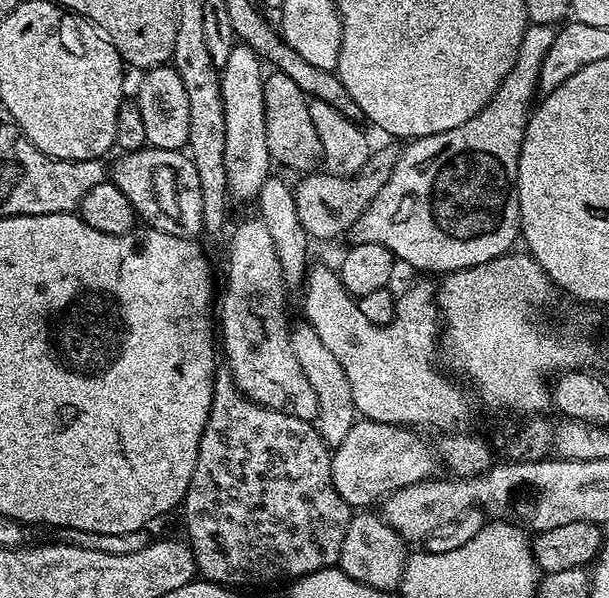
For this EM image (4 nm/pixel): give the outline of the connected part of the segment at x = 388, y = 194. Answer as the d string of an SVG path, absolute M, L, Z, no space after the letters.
M530 23L524 33L524 41L520 41L520 53L516 57L516 65L512 65L512 73L508 73L508 77L504 77L500 89L496 89L496 93L490 98L488 105L484 105L484 109L480 109L480 113L476 113L476 117L464 121L464 125L460 125L456 129L448 129L444 133L425 135L419 139L409 140L409 142L401 148L398 160L396 161L396 169L392 173L392 177L388 177L388 185L384 185L384 189L380 189L380 193L376 193L372 205L368 205L365 213L354 223L352 228L352 236L354 235L352 239L354 243L379 243L394 254L395 260L402 260L410 264L411 268L417 270L419 267L422 273L435 271L438 277L442 277L452 271L463 271L469 267L484 265L488 261L499 259L501 255L507 254L507 252L513 248L510 246L512 246L514 242L516 244L519 242L520 205L518 204L518 158L520 157L520 149L524 141L524 133L526 132L526 121L532 114L532 104L536 99L540 65L544 65L544 53L548 53L549 47L552 46L554 33L555 28L551 25Z

